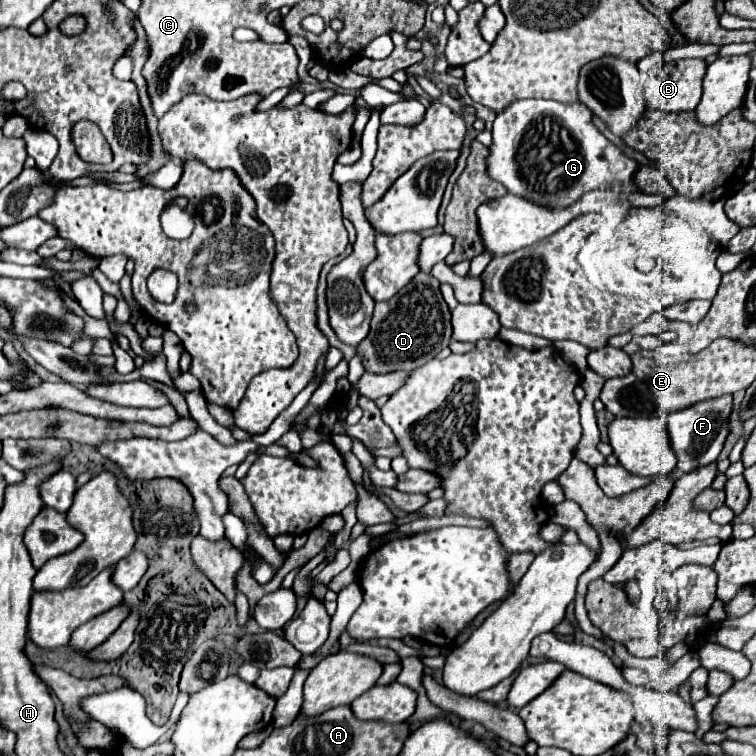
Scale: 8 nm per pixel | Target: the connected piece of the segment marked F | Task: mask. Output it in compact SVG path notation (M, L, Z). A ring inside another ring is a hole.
M731 396L703 400L695 406L689 406L687 410L679 410L675 414L669 414L669 428L667 430L669 430L669 440L673 442L673 450L677 454L677 470L691 472L691 470L697 470L697 468L703 468L707 464L717 462L717 456L719 456L723 442L727 438L727 418L731 412L731 400L733 400ZM677 442L679 442L679 446L685 446L687 450L691 450L691 454L693 454L691 468L687 466L685 456L681 454L681 448L677 448Z

